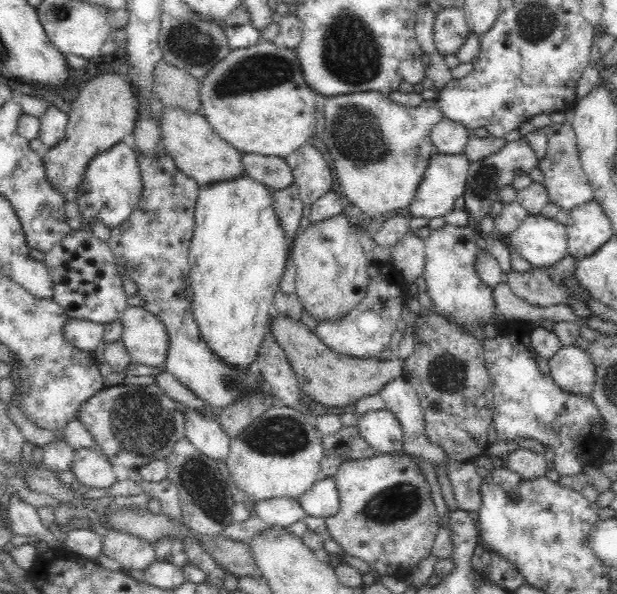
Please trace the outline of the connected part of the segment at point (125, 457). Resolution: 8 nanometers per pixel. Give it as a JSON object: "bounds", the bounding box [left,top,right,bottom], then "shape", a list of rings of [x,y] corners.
{"bounds":[76,384,186,471],"shape":[[[118,384],[105,386],[78,406],[76,420],[84,425],[92,435],[95,445],[112,466],[122,465],[129,471],[147,465],[155,459],[165,459],[173,445],[186,435],[186,414],[184,408],[170,399],[155,384],[139,385]]]}

